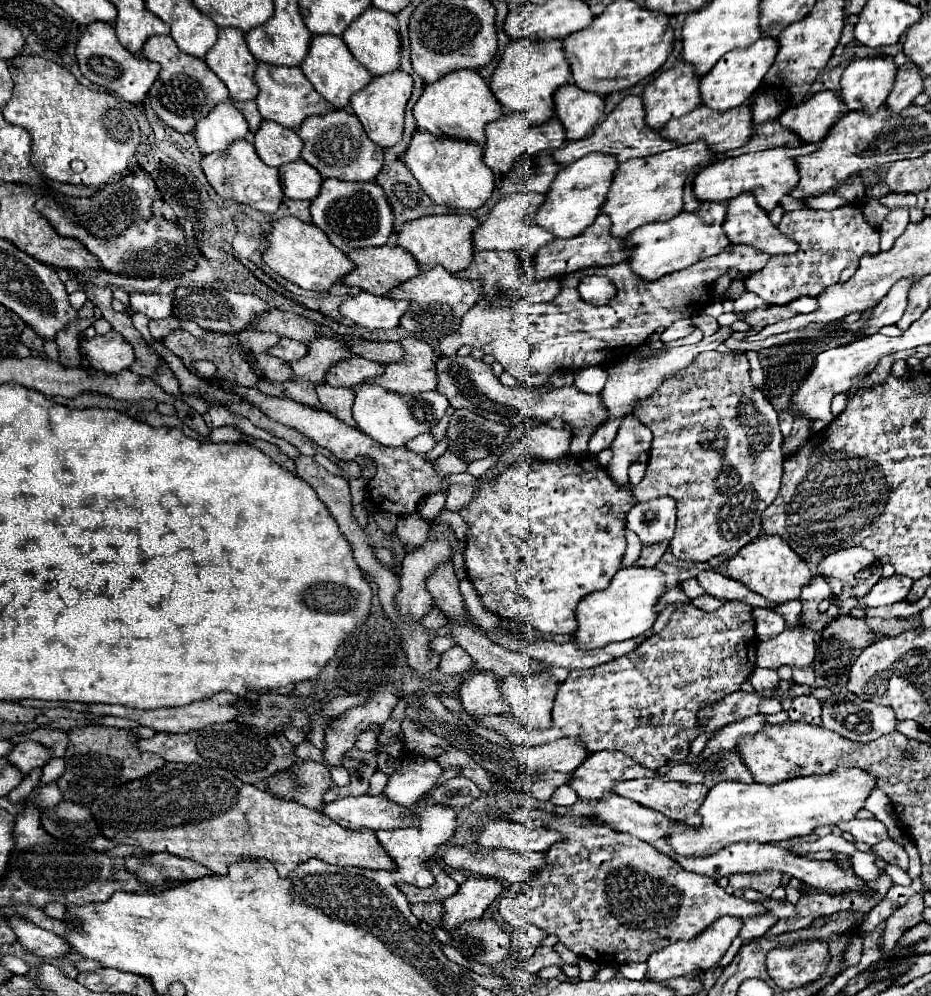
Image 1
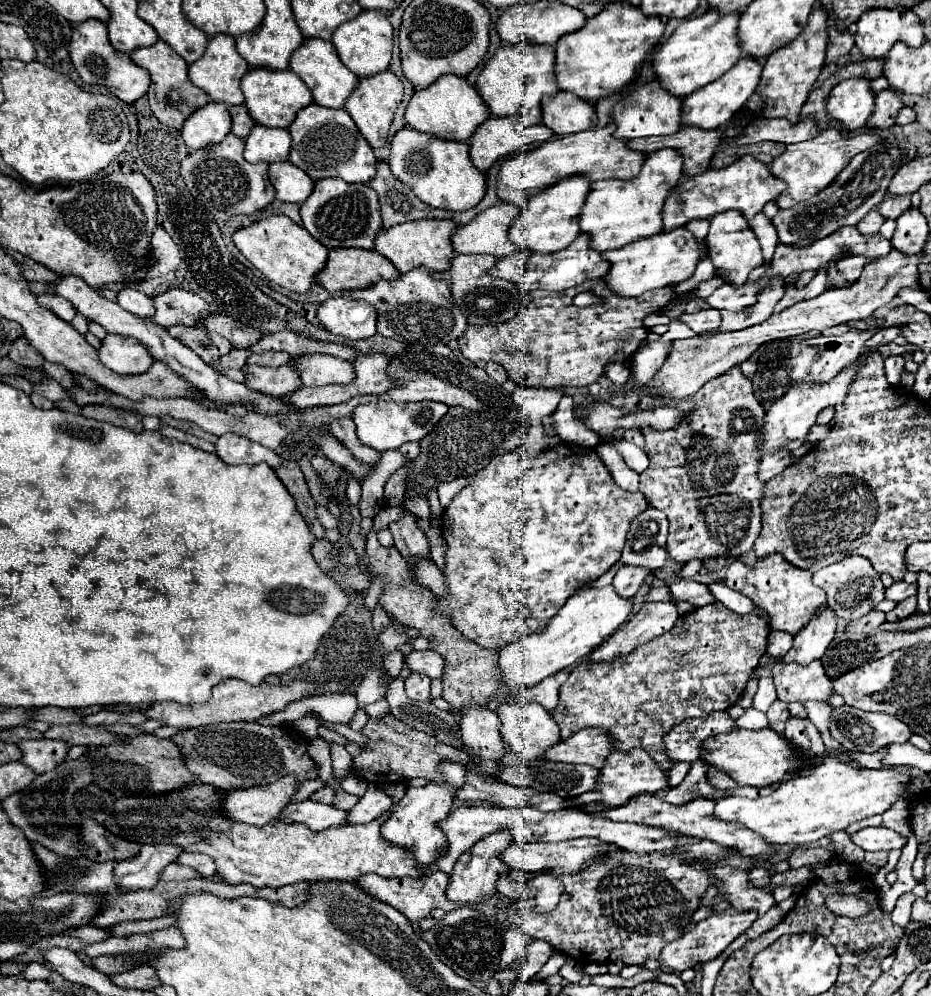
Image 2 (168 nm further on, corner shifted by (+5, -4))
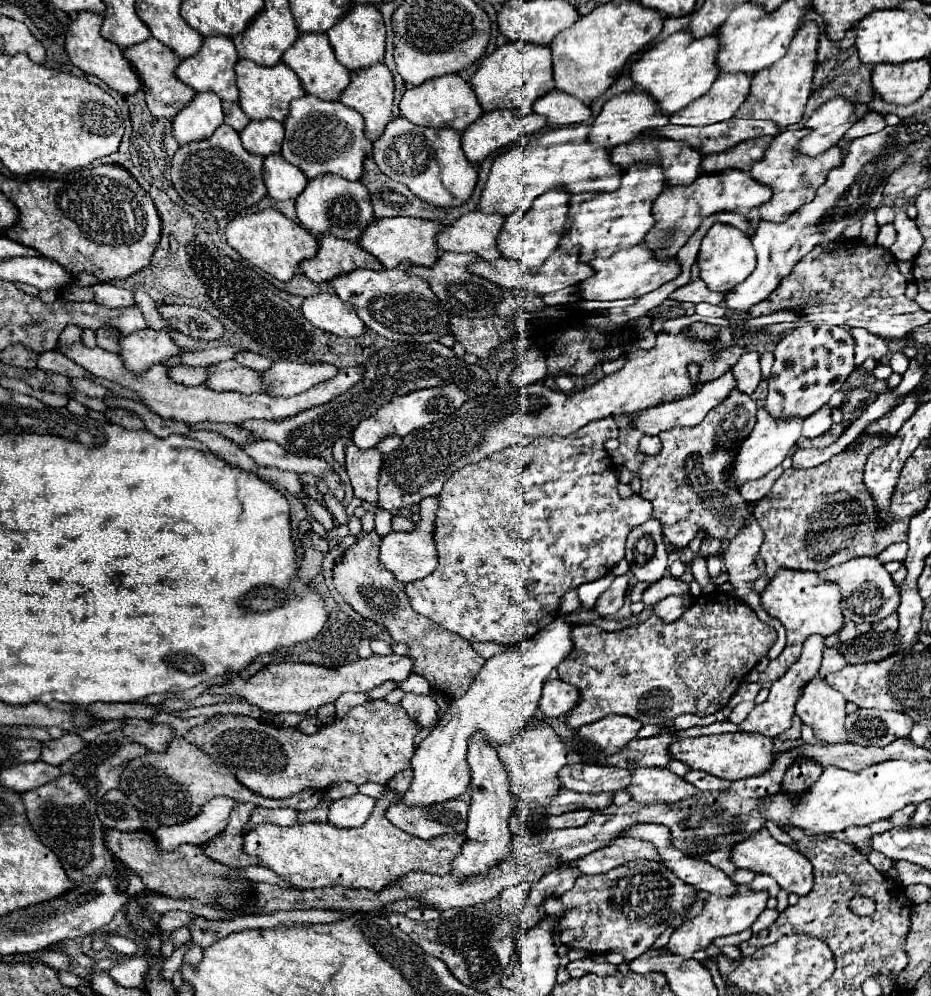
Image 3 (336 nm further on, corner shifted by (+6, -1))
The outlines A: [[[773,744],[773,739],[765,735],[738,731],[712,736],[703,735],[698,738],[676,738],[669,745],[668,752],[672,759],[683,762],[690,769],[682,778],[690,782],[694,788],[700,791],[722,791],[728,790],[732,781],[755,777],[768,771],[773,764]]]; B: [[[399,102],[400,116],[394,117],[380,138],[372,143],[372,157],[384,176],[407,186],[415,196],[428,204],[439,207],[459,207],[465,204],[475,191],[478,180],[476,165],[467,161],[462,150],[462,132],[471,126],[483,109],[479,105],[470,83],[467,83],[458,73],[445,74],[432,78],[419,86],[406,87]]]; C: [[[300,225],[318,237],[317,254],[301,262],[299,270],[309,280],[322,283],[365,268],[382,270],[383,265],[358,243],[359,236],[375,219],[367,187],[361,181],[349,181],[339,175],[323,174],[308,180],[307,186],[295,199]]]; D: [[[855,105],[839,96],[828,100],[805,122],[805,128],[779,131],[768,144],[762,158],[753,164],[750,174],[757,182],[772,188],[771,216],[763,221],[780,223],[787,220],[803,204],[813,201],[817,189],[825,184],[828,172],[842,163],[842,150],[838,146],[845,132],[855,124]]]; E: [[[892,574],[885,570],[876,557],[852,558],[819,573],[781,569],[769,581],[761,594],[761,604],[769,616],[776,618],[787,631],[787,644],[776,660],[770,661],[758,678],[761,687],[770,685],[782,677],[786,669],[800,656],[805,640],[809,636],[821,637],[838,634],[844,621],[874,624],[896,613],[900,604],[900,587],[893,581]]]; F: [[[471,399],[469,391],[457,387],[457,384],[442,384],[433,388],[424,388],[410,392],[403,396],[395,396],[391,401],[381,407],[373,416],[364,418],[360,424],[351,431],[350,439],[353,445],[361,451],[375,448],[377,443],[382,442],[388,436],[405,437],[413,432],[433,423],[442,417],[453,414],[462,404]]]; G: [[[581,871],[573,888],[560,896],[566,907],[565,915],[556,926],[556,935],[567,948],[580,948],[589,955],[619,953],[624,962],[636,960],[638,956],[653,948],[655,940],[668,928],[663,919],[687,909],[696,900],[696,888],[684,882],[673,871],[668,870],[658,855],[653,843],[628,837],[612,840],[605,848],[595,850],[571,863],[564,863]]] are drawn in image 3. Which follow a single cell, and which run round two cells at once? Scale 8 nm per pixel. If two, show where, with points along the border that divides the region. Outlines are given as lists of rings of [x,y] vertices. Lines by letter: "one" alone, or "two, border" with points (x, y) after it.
A: two, border (690, 770), (700, 769), (731, 781)
B: two, border (400, 116), (402, 115), (419, 125), (452, 127), (461, 133)
C: two, border (317, 236), (321, 233), (329, 232), (344, 239), (357, 242)
D: two, border (805, 128), (808, 132), (795, 146), (800, 153), (814, 156), (832, 145), (837, 145)
E: two, border (818, 573), (823, 579), (832, 581), (840, 590), (842, 596), (842, 616), (845, 619)
F: one
G: two, border (661, 862), (653, 860), (628, 861), (604, 873), (582, 874)

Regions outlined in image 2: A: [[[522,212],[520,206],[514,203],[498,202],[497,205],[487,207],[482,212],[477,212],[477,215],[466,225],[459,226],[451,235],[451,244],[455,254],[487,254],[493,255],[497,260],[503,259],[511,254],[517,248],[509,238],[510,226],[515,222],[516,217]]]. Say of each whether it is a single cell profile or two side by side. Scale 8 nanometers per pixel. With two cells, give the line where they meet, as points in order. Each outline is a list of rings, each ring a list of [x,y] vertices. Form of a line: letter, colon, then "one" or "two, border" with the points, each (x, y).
A: one

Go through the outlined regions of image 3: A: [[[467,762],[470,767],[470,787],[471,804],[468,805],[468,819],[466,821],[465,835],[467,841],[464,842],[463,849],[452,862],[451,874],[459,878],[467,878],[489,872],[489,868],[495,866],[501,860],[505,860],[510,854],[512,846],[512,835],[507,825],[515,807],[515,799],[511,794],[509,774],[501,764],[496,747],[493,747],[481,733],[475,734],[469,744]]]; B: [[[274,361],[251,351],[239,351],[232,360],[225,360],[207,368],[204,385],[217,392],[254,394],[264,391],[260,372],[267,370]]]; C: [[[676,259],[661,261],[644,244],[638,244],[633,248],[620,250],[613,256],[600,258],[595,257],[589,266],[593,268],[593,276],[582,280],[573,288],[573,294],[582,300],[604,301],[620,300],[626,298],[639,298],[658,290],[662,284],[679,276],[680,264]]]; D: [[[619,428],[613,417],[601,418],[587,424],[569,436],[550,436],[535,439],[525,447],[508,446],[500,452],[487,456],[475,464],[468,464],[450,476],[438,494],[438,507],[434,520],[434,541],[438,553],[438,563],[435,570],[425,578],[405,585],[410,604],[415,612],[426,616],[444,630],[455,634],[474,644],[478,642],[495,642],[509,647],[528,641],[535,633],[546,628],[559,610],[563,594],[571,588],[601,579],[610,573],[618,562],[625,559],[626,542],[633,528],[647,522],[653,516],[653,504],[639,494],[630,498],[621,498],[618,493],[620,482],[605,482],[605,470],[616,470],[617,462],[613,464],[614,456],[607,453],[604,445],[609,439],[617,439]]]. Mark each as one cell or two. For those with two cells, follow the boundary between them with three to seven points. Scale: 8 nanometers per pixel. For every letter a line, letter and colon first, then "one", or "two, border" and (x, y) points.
A: one
B: two, border (232, 360), (235, 359), (242, 365), (259, 373)
C: one
D: one

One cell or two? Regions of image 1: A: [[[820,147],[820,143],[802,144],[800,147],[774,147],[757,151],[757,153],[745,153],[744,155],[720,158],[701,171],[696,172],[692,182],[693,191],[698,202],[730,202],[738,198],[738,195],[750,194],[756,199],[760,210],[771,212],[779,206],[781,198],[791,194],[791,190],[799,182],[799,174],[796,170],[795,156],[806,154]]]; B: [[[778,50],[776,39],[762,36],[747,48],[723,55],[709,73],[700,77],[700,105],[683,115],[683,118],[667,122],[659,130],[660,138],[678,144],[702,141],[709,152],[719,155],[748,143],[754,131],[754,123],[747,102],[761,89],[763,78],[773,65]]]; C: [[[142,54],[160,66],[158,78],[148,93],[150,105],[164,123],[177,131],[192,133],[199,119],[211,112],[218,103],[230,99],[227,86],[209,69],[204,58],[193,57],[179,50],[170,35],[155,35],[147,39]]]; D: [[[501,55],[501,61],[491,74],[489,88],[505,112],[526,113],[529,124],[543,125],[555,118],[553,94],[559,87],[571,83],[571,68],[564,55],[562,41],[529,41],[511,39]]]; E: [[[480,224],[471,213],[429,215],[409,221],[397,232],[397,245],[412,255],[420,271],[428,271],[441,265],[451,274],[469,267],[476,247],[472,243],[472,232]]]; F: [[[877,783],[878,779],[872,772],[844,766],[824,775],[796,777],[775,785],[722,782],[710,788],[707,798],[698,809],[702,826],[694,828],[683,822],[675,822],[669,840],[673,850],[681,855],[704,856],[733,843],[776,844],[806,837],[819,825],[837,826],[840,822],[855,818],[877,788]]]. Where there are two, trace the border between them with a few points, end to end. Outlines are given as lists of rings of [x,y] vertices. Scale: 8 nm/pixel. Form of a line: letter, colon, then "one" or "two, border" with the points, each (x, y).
A: one
B: two, border (700, 104), (722, 111), (732, 109), (744, 103), (746, 104)
C: one
D: one
E: one
F: one

